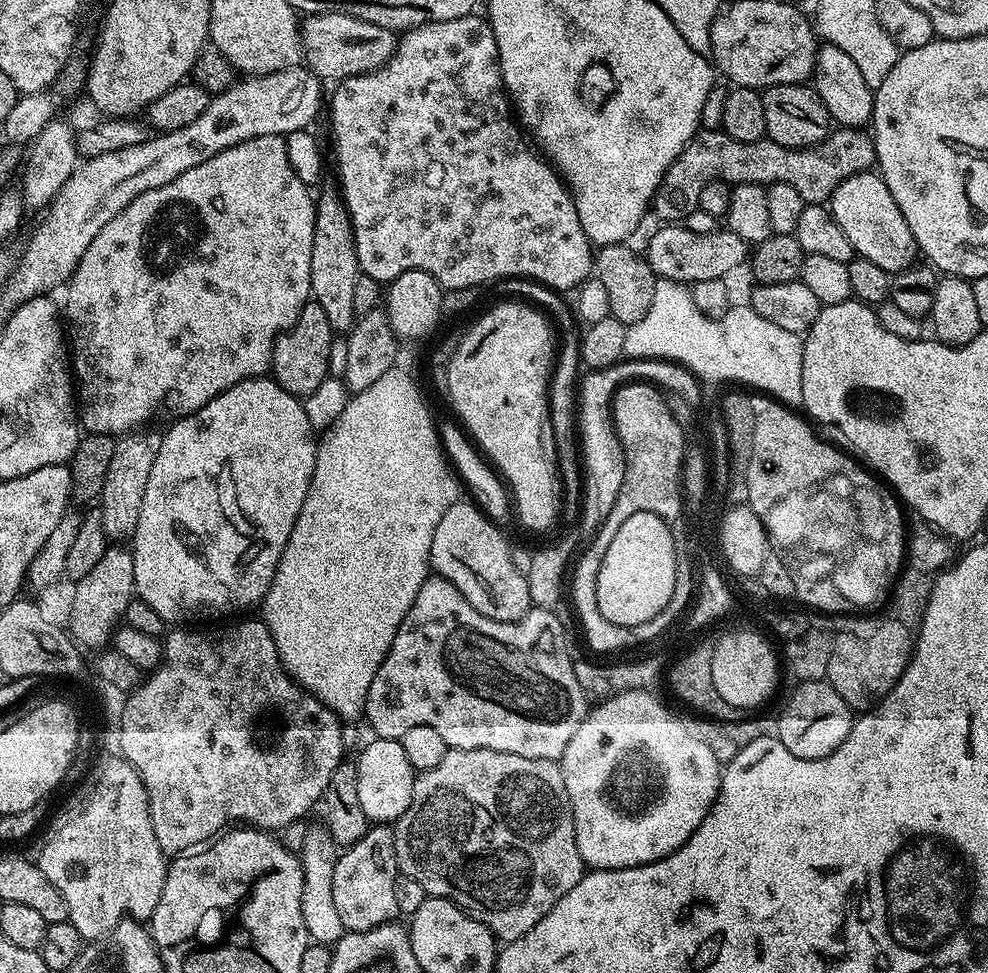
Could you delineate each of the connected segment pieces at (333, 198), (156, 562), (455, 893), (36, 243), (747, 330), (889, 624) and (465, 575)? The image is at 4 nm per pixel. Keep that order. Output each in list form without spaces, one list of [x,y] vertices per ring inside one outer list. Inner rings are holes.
[[[328,194],[315,201],[316,221],[314,222],[314,246],[310,250],[311,299],[326,310],[333,333],[347,334],[358,319],[354,310],[354,282],[362,275],[358,254],[356,253],[356,235],[352,231],[352,220],[348,217],[348,208],[335,194]]]
[[[267,375],[253,376],[251,380],[243,380],[234,386],[230,386],[230,390],[226,390],[222,394],[218,394],[206,406],[202,406],[197,412],[189,412],[179,417],[180,421],[173,426],[167,433],[166,431],[160,437],[160,445],[158,446],[158,458],[154,458],[154,467],[150,470],[150,482],[146,482],[146,494],[142,494],[142,514],[138,514],[138,526],[135,534],[130,537],[130,551],[134,558],[134,582],[136,583],[135,595],[139,599],[144,600],[151,610],[154,610],[158,617],[165,622],[171,622],[173,625],[180,626],[185,622],[196,622],[192,620],[204,620],[207,616],[228,616],[231,612],[240,612],[243,608],[252,608],[263,601],[264,596],[268,592],[269,585],[272,584],[272,578],[276,573],[276,567],[280,561],[280,556],[284,553],[284,547],[288,545],[288,539],[292,533],[294,522],[298,518],[298,514],[302,510],[302,502],[306,498],[309,488],[312,486],[312,475],[314,474],[314,466],[316,465],[316,445],[317,437],[312,437],[313,421],[306,414],[301,397],[291,396],[286,390],[282,390],[282,386],[274,378]]]
[[[449,748],[446,758],[434,766],[434,770],[419,773],[414,782],[414,794],[410,798],[410,806],[406,806],[406,814],[395,821],[394,846],[397,852],[397,866],[405,876],[414,878],[422,886],[428,896],[441,896],[443,900],[451,900],[459,908],[463,908],[469,916],[488,927],[497,941],[511,942],[522,938],[535,924],[550,911],[578,882],[586,875],[584,859],[578,854],[578,842],[574,830],[574,818],[570,798],[566,794],[566,782],[559,763],[554,760],[535,760],[522,758],[522,754],[506,754],[502,750],[462,750]]]
[[[293,66],[265,76],[249,75],[241,80],[244,80],[241,84],[240,81],[233,83],[231,88],[213,95],[202,114],[189,125],[154,134],[151,139],[140,145],[126,146],[125,149],[90,157],[76,167],[70,174],[70,178],[60,187],[60,193],[50,205],[52,213],[48,216],[48,228],[40,228],[33,234],[24,257],[21,260],[19,257],[12,275],[8,278],[8,283],[3,285],[4,304],[8,310],[15,310],[35,296],[51,293],[53,291],[51,288],[56,288],[59,284],[67,285],[76,270],[76,265],[84,257],[86,250],[94,242],[94,238],[123,208],[130,206],[134,198],[146,194],[146,190],[166,186],[166,182],[174,182],[174,178],[214,158],[214,154],[225,152],[228,148],[238,148],[250,140],[258,139],[259,136],[284,138],[289,132],[305,131],[309,127],[308,123],[315,118],[316,111],[320,108],[322,81],[307,67]]]
[[[657,279],[654,302],[646,318],[628,325],[625,357],[633,360],[655,358],[684,365],[697,377],[708,380],[737,380],[749,389],[776,394],[779,388],[793,387],[802,370],[804,346],[799,335],[784,332],[771,324],[747,303],[729,307],[719,320],[711,320],[694,306],[691,291],[673,280]]]
[[[889,614],[883,616],[864,616],[861,620],[852,620],[840,633],[831,637],[832,652],[826,679],[853,710],[864,710],[875,705],[895,686],[914,647],[910,628]]]
[[[459,500],[450,506],[435,526],[429,556],[431,569],[450,581],[484,617],[499,624],[515,624],[532,608],[526,575],[517,567],[499,527],[475,503],[468,502]]]

